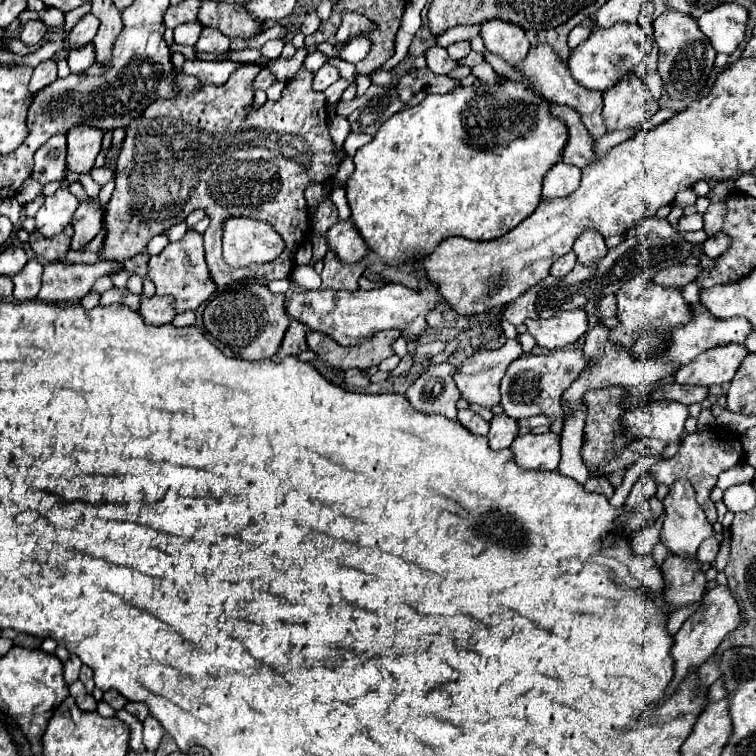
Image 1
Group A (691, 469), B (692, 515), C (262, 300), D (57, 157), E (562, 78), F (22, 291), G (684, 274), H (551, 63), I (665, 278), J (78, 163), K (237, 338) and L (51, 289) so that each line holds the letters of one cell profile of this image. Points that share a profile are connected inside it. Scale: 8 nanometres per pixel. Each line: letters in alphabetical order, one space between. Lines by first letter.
A
B
C K
D
E H
F
G I
J
L

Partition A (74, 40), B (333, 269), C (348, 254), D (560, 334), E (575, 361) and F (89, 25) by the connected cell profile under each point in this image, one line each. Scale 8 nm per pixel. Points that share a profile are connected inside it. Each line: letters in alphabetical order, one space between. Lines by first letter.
A F
B
C
D
E

